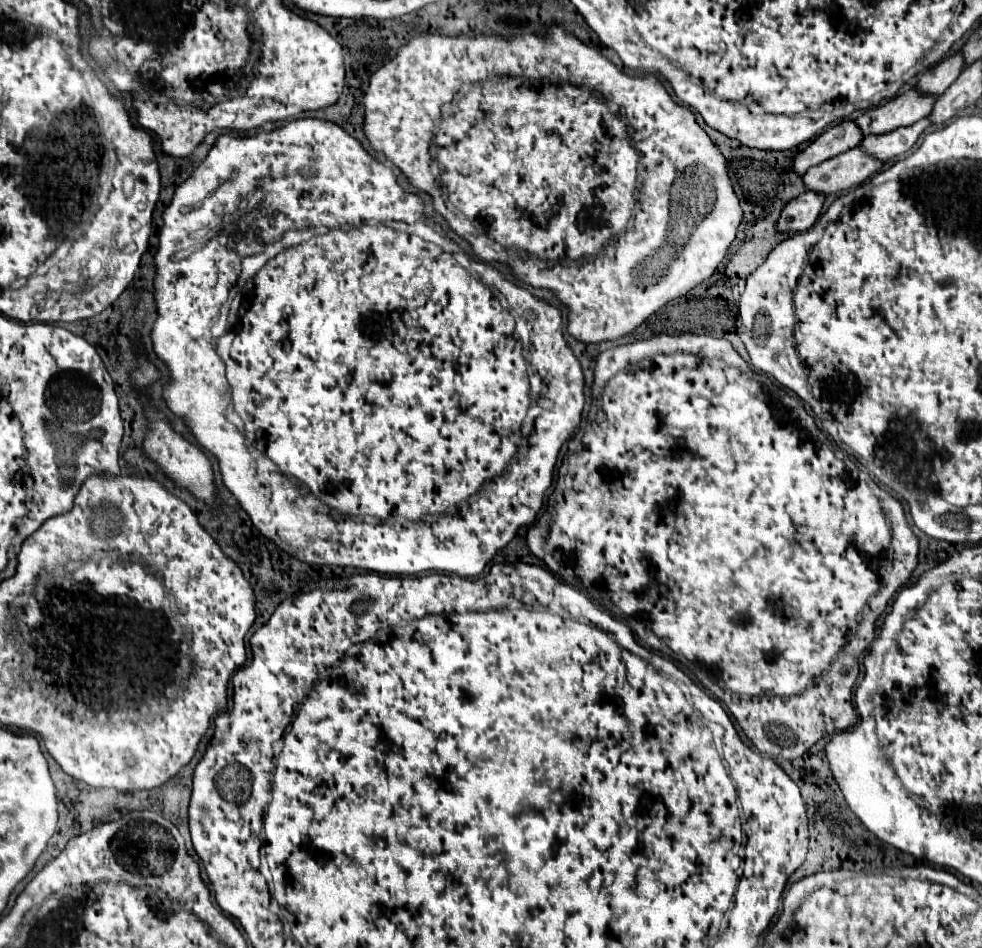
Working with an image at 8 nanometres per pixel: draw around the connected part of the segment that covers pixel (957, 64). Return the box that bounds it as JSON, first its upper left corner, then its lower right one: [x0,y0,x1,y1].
[917,52,965,94]

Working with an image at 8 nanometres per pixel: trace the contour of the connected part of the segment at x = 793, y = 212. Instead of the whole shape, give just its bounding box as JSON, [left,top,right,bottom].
[777,190,825,232]

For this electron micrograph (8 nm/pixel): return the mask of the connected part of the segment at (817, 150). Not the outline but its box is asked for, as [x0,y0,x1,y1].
[793,120,863,174]

